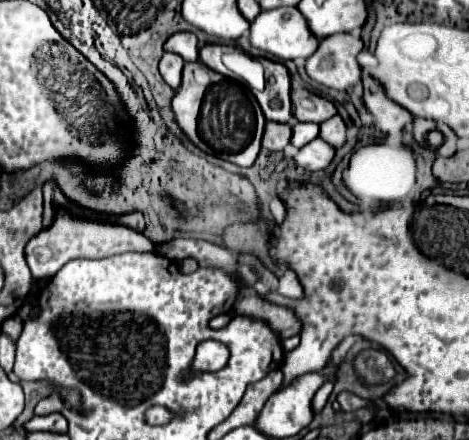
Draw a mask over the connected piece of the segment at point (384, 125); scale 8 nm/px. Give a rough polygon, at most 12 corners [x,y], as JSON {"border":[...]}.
{"border":[[363,76],[365,108],[379,132],[397,136],[413,116]]}

